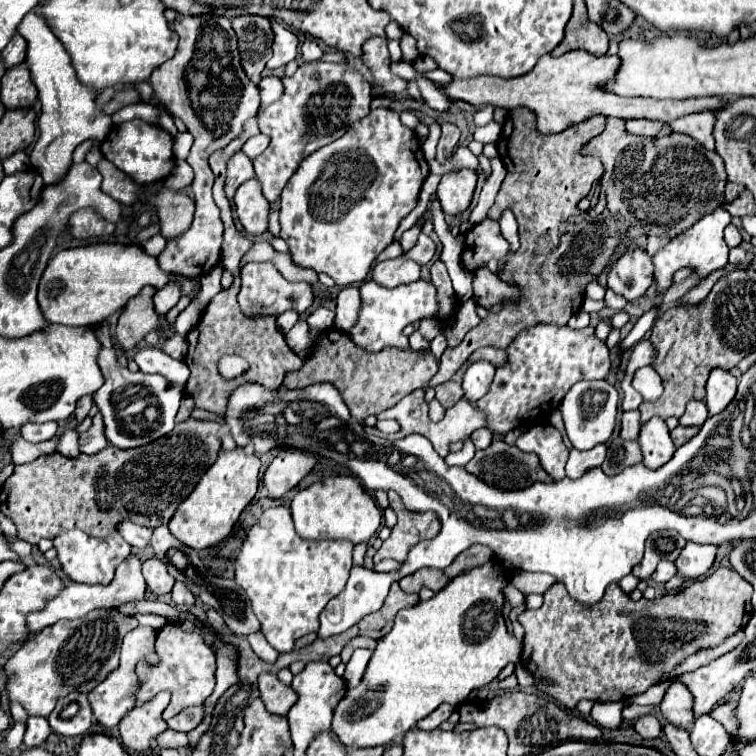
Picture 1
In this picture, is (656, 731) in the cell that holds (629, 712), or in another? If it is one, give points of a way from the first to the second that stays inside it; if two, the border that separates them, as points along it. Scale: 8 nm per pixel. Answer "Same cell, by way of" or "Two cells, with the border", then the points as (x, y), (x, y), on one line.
Two cells, with the border (635, 722), (638, 719), (640, 719), (640, 717), (645, 717), (646, 715), (652, 714)

